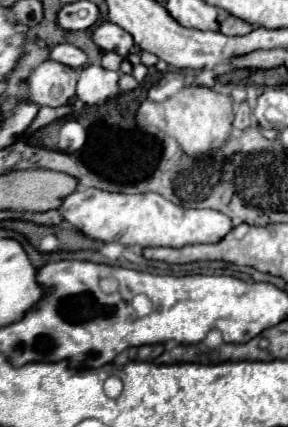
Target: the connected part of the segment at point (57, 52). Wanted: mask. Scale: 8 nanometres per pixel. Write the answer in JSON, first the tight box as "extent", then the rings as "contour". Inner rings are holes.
{"extent":[50,44,88,70],"contour":[[[58,44],[58,46],[54,46],[52,52],[50,52],[50,58],[60,62],[60,64],[66,64],[66,66],[70,66],[74,70],[82,68],[88,62],[88,56],[80,48],[76,48],[74,44]]]}

